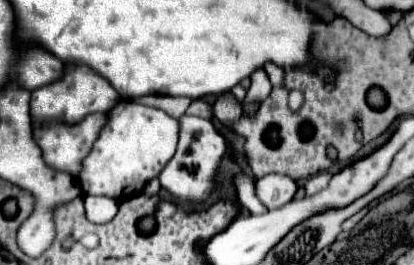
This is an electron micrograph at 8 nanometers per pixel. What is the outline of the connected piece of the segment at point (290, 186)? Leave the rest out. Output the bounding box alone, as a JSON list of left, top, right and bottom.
[255,175,295,209]

